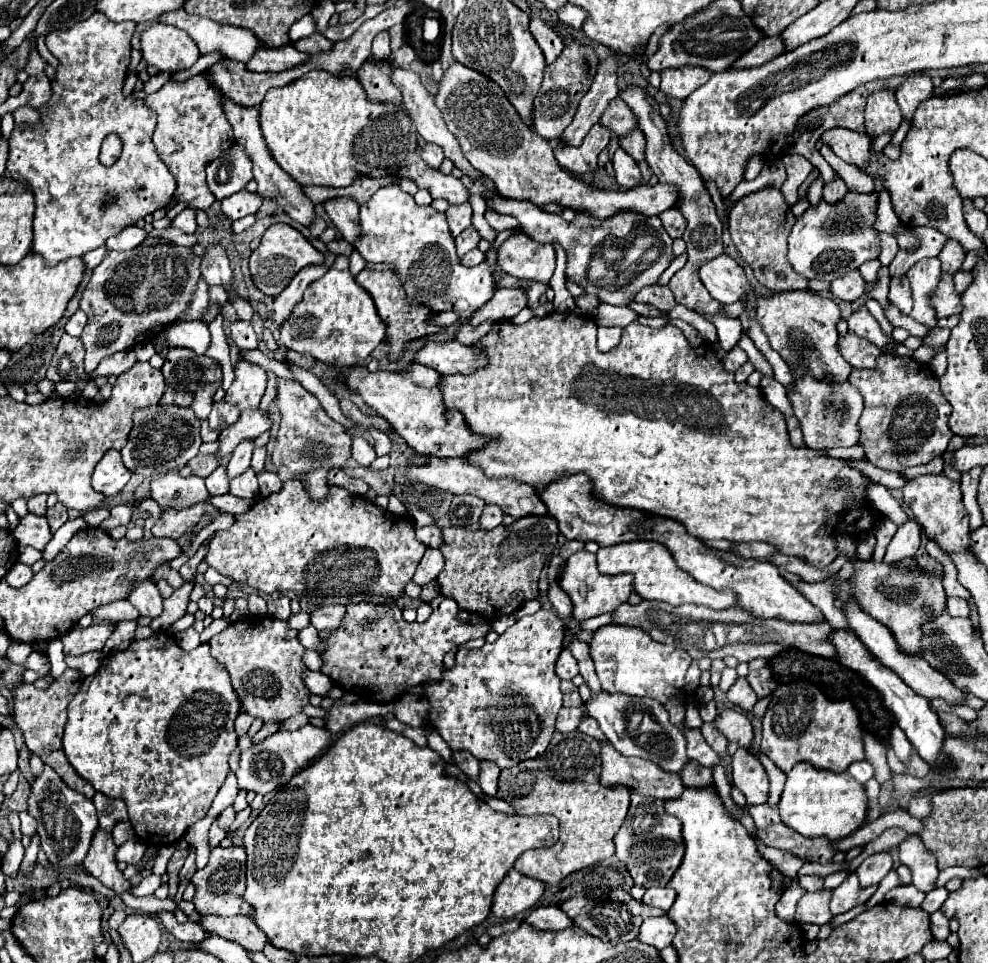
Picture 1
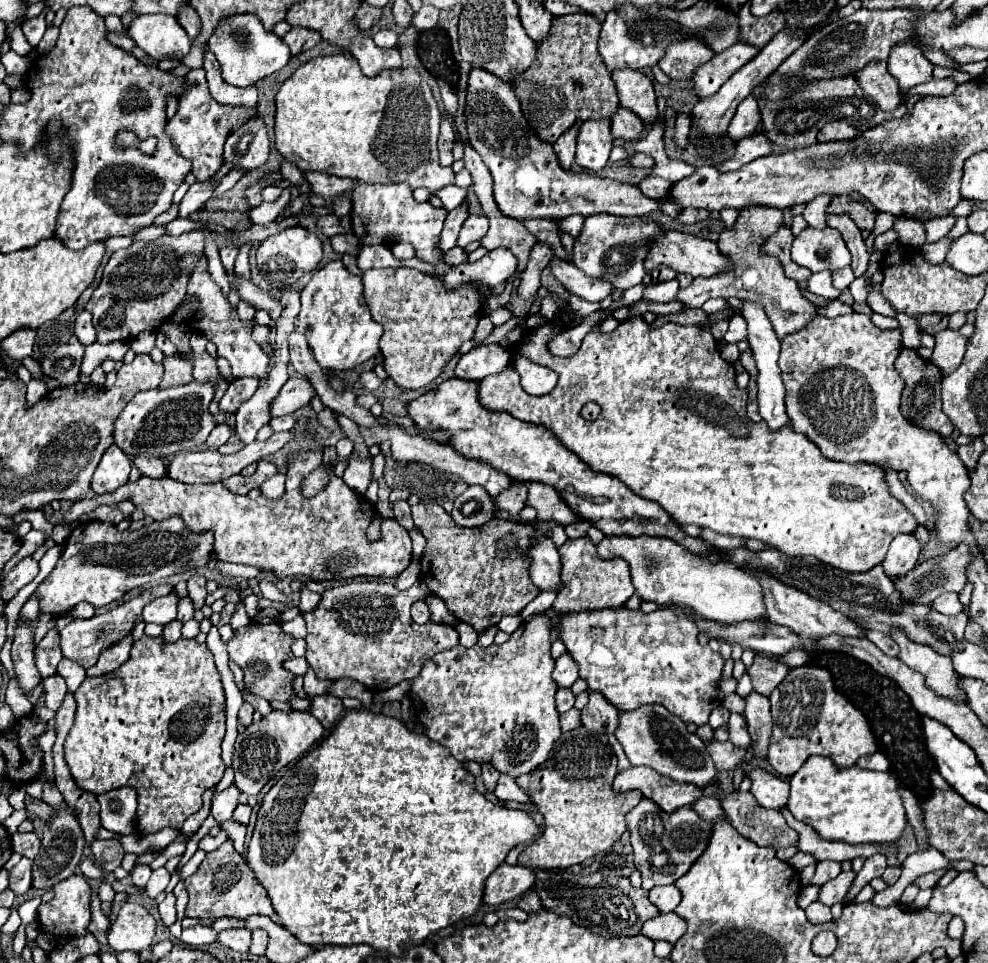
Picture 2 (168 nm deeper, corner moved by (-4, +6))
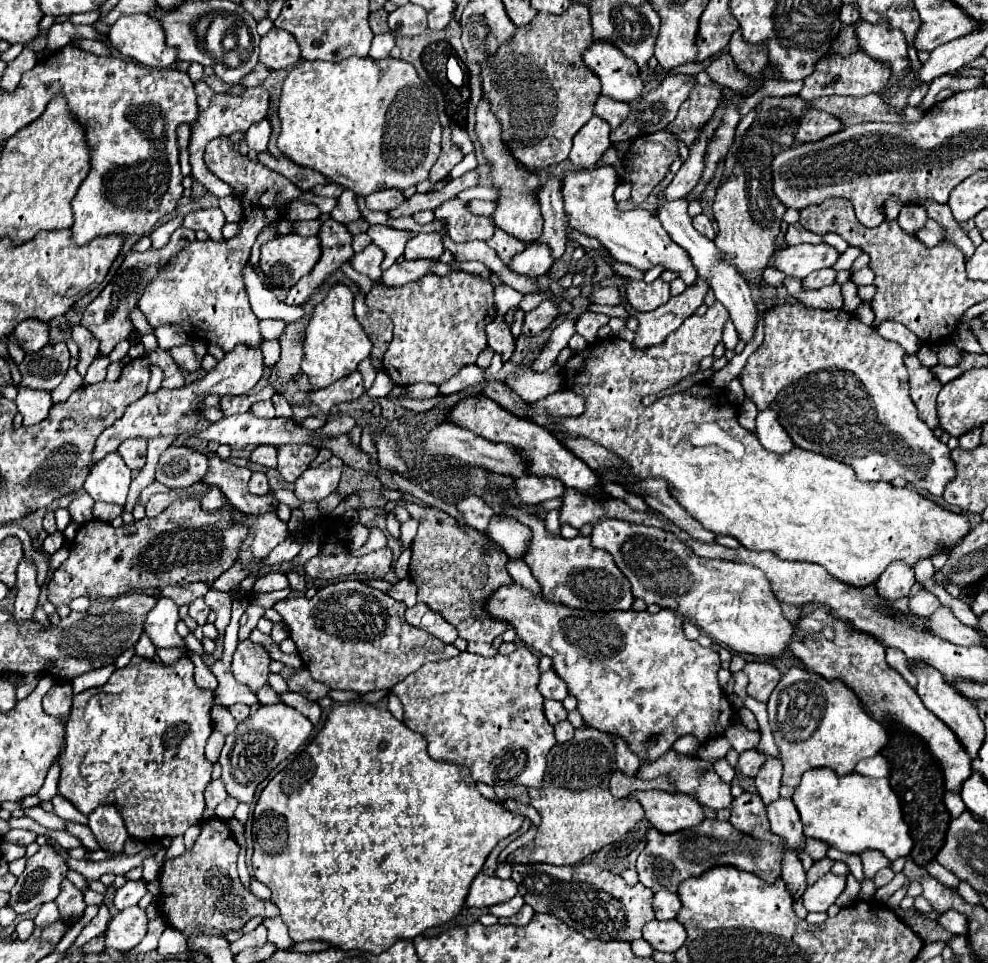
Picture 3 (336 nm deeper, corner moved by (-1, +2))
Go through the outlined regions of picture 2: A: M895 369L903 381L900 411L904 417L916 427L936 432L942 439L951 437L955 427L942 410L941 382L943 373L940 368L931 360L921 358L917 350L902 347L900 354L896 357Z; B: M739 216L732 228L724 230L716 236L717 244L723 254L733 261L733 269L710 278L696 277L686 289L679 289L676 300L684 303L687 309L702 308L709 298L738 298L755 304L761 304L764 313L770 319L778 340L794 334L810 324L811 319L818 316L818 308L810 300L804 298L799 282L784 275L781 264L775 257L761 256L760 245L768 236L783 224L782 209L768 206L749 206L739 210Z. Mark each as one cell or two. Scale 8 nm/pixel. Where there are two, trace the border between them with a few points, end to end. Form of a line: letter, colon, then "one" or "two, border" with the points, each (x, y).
A: one
B: one

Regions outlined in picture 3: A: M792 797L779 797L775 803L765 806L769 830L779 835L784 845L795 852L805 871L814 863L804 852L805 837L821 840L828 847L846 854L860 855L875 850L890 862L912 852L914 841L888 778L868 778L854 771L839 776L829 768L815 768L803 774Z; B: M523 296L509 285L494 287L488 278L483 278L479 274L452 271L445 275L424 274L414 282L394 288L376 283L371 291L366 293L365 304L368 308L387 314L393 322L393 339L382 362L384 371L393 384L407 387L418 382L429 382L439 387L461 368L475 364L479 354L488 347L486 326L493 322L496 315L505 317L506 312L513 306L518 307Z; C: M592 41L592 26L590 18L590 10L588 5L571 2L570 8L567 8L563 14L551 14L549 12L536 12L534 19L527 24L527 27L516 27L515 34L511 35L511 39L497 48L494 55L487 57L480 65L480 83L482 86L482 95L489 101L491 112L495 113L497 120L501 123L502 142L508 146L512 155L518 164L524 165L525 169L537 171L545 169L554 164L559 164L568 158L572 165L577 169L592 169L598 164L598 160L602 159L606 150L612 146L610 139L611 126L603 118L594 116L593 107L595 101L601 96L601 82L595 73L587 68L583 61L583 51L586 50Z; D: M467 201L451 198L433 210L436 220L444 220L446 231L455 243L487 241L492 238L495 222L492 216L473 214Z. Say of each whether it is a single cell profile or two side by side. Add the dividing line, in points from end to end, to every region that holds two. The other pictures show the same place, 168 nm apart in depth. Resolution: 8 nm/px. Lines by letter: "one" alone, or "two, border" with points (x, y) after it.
A: two, border (792, 799), (801, 821), (804, 837)
B: two, border (494, 287), (493, 303), (496, 314)
C: two, border (593, 116), (574, 134), (568, 157)
D: one

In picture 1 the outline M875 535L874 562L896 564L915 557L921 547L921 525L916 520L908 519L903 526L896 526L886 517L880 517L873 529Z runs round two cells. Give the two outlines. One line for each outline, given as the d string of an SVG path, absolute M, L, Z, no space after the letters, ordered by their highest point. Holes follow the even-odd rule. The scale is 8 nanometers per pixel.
M880 517L873 529L875 535L874 552L872 552L872 560L874 562L883 562L886 554L886 548L890 544L894 534L898 531L898 526L886 517Z
M908 519L903 526L899 526L890 544L886 548L884 556L885 564L896 564L915 557L918 548L921 547L921 525L916 520Z

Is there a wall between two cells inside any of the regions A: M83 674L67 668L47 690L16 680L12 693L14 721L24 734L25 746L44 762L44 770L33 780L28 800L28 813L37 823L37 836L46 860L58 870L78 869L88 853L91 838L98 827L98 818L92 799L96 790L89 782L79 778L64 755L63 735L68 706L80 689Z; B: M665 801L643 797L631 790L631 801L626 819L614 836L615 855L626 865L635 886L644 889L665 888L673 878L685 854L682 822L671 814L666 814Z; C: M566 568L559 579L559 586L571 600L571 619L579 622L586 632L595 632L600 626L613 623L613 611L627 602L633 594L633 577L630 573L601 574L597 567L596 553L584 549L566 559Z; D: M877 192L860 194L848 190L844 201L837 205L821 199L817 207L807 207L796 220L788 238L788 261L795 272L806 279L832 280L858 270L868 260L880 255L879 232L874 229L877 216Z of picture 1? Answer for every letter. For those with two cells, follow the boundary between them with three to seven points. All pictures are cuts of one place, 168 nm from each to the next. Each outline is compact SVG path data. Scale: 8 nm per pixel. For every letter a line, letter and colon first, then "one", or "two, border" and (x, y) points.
A: two, border (44, 765), (46, 764), (72, 789), (91, 801)
B: one
C: two, border (612, 612), (608, 611), (603, 615), (592, 616), (583, 619), (579, 623)
D: one

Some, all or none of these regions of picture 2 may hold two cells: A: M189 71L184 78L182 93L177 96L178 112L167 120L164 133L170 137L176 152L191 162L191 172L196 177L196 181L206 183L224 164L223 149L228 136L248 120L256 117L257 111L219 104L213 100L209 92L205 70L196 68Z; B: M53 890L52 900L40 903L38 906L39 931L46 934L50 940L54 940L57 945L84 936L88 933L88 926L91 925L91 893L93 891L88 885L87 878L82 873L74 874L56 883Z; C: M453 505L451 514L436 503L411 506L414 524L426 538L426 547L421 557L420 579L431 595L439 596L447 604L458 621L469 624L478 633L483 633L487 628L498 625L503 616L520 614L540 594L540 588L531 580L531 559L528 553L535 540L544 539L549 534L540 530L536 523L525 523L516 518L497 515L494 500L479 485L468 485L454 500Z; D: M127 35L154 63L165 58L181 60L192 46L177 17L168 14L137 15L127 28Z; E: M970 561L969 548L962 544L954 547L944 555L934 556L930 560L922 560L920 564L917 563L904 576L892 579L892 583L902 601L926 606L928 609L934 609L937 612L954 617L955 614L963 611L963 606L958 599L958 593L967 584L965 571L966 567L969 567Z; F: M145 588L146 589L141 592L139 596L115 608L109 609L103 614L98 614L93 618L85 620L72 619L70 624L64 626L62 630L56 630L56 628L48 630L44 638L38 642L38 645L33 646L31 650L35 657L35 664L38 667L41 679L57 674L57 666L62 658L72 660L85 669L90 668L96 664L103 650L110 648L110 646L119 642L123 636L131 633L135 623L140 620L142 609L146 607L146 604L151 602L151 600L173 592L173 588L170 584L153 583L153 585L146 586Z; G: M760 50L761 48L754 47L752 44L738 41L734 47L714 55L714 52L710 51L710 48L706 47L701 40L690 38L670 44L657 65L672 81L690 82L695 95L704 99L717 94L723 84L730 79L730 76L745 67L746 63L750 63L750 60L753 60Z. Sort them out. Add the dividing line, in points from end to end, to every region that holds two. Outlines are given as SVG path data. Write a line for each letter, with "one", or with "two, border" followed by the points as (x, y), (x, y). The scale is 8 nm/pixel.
A: one
B: one
C: two, border (451, 514), (451, 518), (456, 523), (465, 526), (480, 525), (496, 515)
D: one
E: two, border (957, 593), (954, 591), (942, 593), (933, 602), (933, 608)
F: two, border (59, 630), (59, 646), (63, 657)
G: two, border (715, 55), (693, 74), (690, 82)

